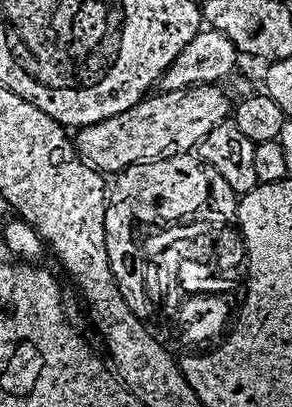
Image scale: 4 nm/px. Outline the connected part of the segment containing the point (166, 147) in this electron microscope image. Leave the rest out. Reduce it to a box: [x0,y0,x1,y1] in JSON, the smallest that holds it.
[77,84,228,172]

